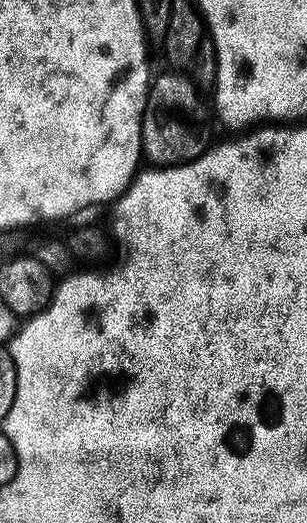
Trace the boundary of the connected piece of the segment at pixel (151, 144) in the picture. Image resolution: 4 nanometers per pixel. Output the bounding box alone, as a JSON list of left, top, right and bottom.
[142,74,214,165]

